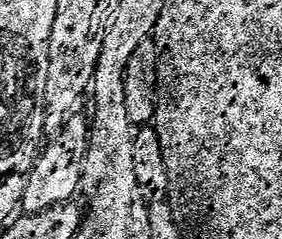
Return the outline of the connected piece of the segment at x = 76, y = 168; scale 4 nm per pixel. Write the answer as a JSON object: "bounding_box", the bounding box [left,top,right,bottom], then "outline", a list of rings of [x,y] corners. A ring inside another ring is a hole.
{"bounding_box":[21,116,89,214],"outline":[[[79,116],[68,117],[61,131],[42,146],[39,157],[31,168],[31,174],[23,186],[21,206],[23,205],[24,214],[40,213],[54,205],[68,204],[74,198],[71,196],[78,191],[79,185],[84,184],[83,168],[89,147],[89,121],[86,116]]]}

